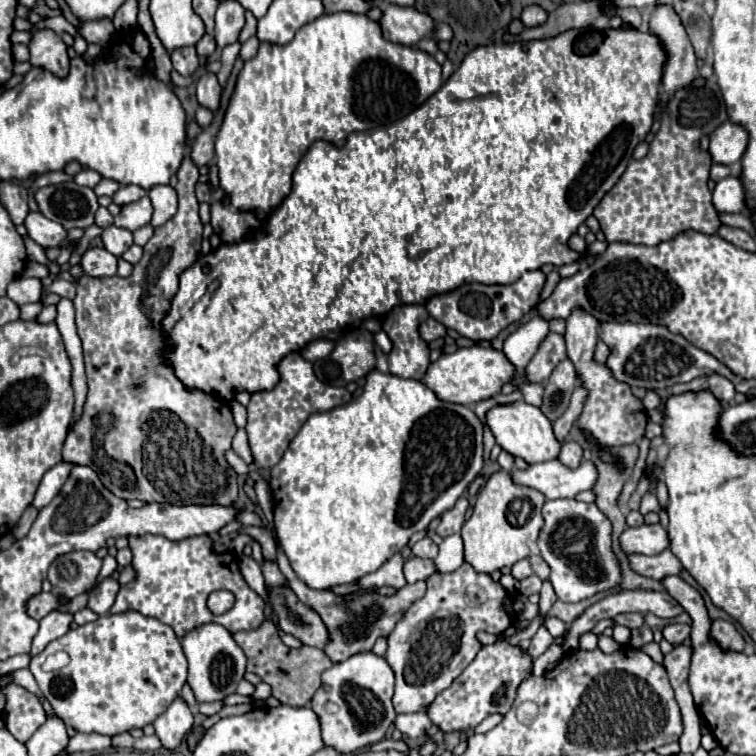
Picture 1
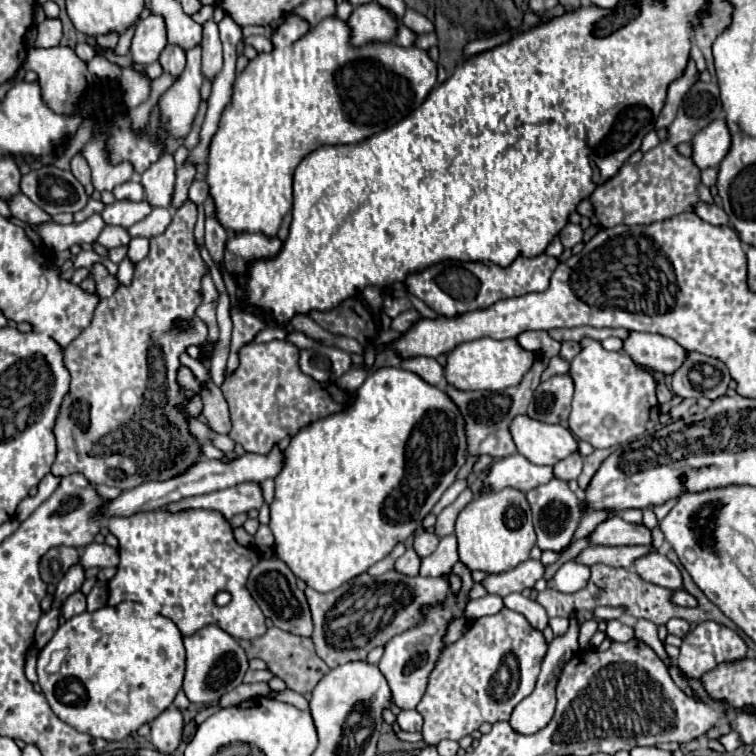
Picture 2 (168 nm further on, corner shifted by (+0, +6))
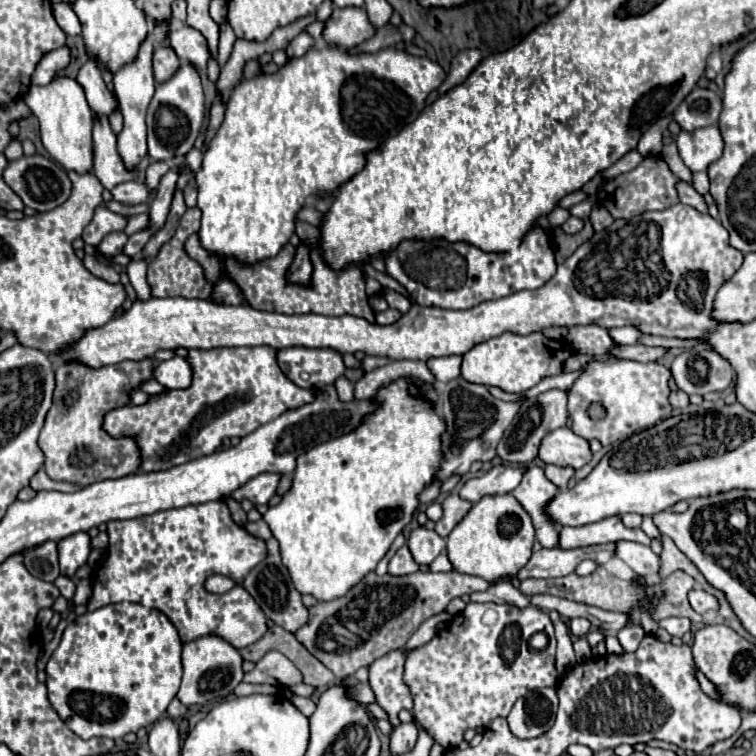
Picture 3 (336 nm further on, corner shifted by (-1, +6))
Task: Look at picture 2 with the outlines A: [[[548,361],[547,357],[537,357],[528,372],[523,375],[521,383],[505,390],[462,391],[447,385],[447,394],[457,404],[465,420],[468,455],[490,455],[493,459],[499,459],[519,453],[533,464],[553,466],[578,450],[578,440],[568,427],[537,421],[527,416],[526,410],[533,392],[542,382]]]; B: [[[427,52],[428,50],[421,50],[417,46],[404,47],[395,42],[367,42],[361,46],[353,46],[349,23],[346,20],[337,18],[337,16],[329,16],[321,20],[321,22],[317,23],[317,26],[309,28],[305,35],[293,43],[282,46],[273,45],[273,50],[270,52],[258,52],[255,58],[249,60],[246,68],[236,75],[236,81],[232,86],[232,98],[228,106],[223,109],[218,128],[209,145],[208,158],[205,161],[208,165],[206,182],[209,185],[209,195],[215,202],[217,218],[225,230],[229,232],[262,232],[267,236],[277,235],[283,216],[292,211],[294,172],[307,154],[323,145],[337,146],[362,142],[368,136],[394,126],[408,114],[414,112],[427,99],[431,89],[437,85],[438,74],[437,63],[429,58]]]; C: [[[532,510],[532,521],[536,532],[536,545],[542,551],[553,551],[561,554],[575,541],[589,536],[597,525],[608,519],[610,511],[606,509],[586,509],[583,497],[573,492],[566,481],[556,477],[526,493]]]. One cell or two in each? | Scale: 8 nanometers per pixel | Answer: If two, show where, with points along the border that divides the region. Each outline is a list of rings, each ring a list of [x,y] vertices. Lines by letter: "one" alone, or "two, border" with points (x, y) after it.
A: two, border (525, 413), (516, 415), (508, 423), (507, 427), (517, 452)
B: one
C: two, border (589, 510), (580, 520), (574, 531), (570, 540), (572, 542)

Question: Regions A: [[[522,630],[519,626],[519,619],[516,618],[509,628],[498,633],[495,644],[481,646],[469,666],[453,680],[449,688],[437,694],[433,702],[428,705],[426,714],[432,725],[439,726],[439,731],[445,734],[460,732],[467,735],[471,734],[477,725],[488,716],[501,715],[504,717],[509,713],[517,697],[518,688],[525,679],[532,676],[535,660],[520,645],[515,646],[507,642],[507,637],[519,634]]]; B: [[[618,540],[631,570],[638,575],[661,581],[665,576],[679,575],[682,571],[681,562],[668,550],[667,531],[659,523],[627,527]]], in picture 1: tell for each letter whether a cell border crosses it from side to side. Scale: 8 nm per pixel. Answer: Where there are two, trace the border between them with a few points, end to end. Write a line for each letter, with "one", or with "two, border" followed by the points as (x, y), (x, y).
A: one
B: two, border (667, 549), (650, 555), (645, 553), (629, 553), (627, 555)

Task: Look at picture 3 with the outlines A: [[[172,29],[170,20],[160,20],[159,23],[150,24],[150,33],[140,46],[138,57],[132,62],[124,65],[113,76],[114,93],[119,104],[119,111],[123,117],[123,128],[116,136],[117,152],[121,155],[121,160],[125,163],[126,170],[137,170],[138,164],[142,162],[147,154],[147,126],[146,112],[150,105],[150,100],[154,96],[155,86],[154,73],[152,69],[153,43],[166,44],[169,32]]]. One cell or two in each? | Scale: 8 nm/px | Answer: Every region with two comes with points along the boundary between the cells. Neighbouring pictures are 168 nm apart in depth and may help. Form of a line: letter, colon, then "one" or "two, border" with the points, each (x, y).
A: one

